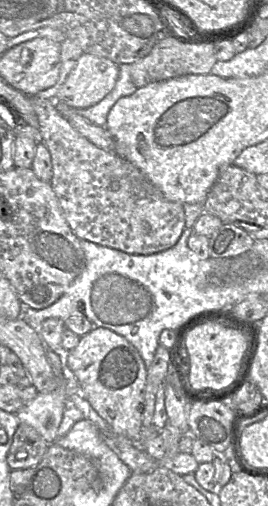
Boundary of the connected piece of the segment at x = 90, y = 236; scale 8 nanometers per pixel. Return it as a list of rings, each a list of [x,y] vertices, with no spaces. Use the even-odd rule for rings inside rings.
[[[36,95],[28,96],[32,107],[37,115],[41,133],[41,141],[47,147],[52,163],[52,178],[49,182],[57,199],[63,216],[68,223],[71,231],[80,239],[93,242],[112,249],[117,249],[128,254],[150,255],[167,250],[173,247],[179,240],[185,228],[185,214],[183,204],[166,199],[162,192],[153,185],[148,178],[132,163],[116,155],[114,152],[107,152],[91,143],[88,139],[76,131],[68,122],[67,118],[62,116],[56,108],[56,102],[52,99],[40,98]]]

